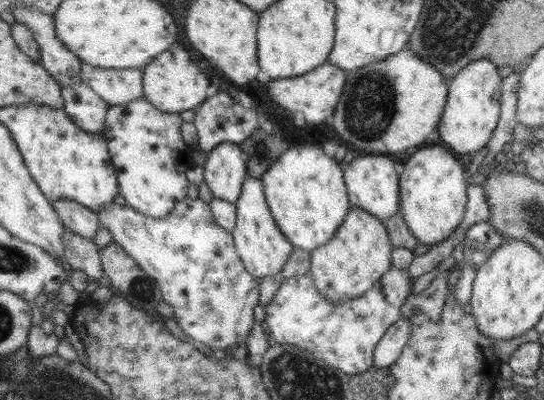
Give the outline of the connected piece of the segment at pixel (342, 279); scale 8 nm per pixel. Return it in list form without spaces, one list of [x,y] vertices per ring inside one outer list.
[[[351,207],[333,237],[310,252],[309,274],[327,302],[341,304],[372,289],[379,278],[389,271],[392,248],[383,221],[359,207]]]

